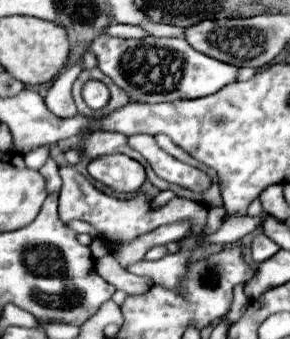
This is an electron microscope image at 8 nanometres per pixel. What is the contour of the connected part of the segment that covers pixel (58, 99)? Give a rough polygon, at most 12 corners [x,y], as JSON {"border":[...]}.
{"border":[[81,61],[51,81],[45,105],[57,117],[71,117],[77,107],[71,85]]}

